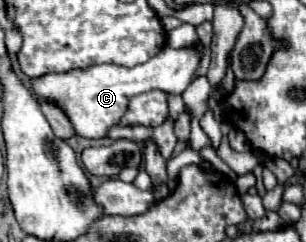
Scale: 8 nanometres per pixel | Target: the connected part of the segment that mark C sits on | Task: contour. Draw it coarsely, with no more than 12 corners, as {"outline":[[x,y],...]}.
{"outline":[[164,47],[132,69],[96,65],[32,79],[80,137],[120,125],[134,95],[182,95],[202,59]]}

